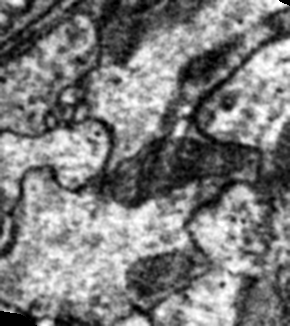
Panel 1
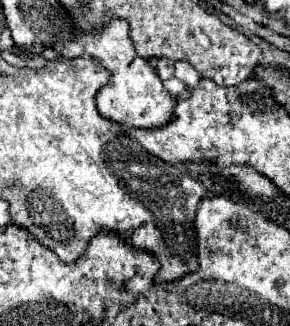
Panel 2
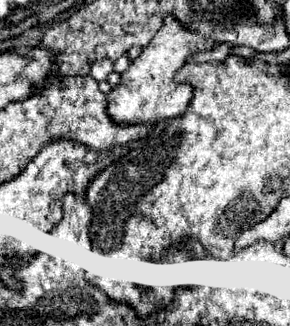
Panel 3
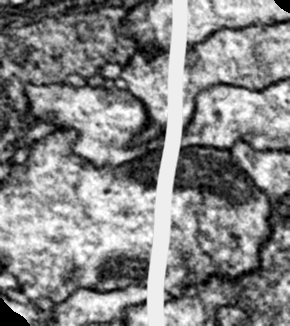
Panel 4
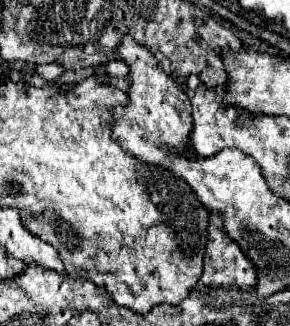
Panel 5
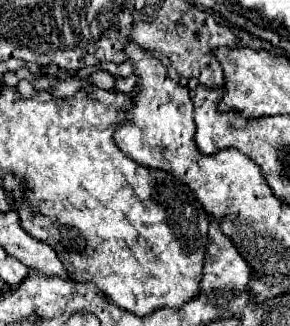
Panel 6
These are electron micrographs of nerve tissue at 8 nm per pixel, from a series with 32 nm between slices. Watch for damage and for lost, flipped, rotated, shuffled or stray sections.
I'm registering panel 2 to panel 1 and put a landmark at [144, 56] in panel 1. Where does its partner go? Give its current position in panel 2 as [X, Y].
[245, 125]

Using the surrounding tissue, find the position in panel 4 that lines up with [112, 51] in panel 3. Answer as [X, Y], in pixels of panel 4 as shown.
[85, 64]

